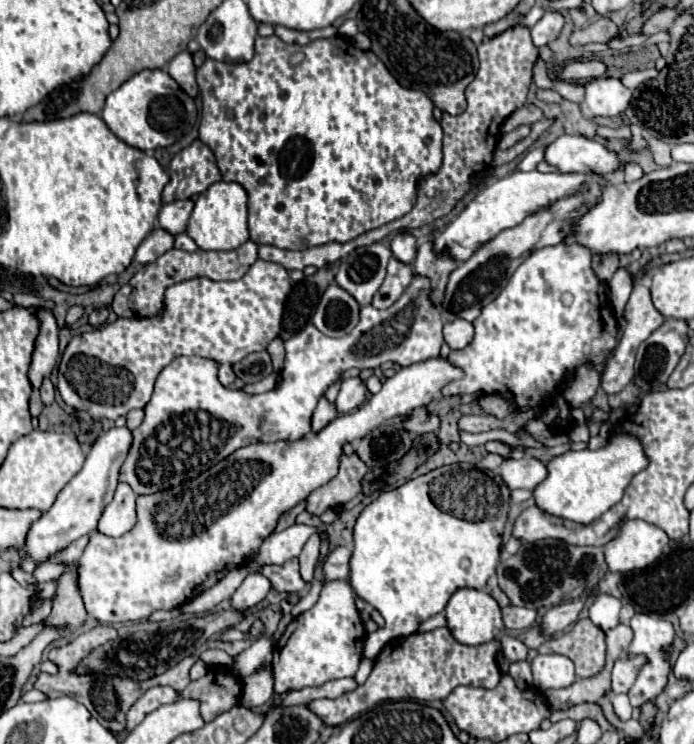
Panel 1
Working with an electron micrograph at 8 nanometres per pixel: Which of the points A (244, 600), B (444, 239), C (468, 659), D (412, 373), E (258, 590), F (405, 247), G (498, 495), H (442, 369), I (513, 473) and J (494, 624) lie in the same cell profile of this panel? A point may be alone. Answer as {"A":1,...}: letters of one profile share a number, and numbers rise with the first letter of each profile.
{"A":1,"B":2,"C":3,"D":4,"E":1,"F":5,"G":6,"H":4,"I":7,"J":8}

